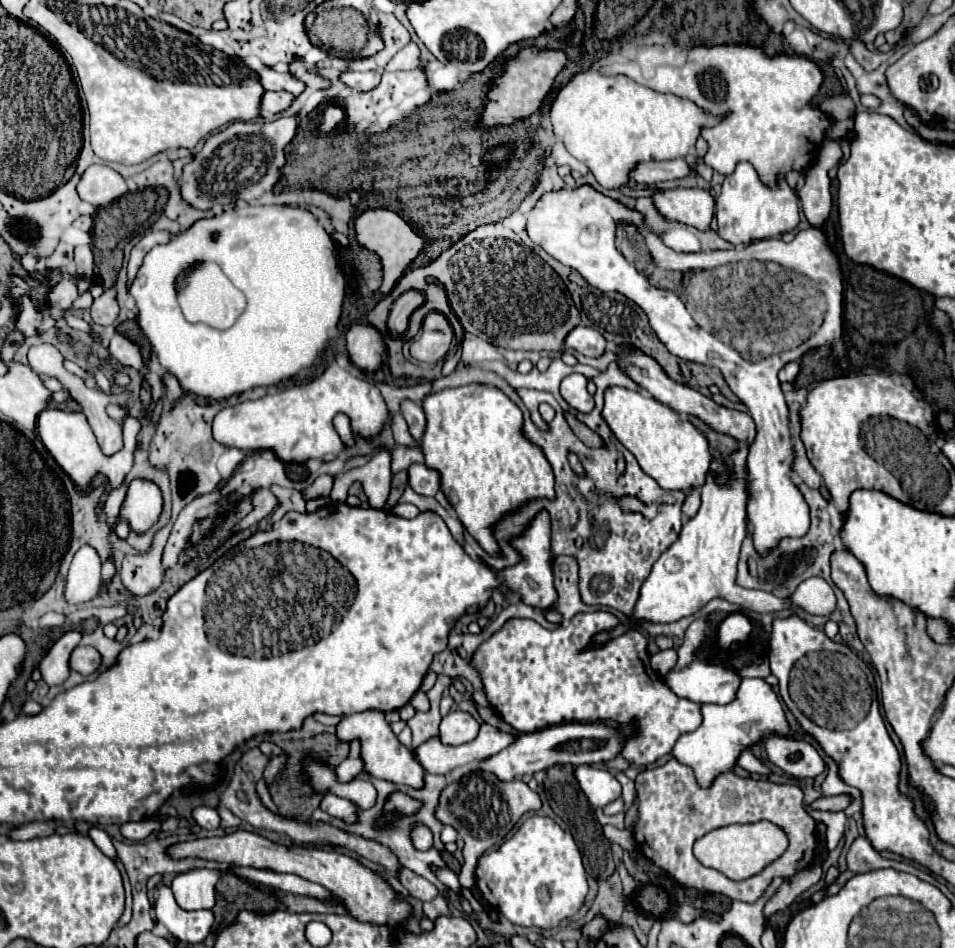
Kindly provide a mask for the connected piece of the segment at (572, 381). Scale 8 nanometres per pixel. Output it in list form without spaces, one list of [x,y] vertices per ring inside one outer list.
[[[571,373],[561,381],[561,397],[581,413],[589,413],[595,407],[587,391],[587,379],[581,373]]]

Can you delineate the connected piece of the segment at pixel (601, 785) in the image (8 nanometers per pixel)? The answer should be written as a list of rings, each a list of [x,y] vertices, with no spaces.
[[[581,765],[581,767],[575,767],[573,775],[575,775],[581,791],[585,793],[587,801],[595,809],[605,807],[607,803],[621,797],[621,785],[607,769]]]

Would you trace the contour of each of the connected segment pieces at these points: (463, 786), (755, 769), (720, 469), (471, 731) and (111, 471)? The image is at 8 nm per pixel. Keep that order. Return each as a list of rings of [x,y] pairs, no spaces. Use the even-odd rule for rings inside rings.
[[[473,771],[463,775],[459,781],[449,783],[439,799],[437,819],[445,825],[451,825],[459,837],[465,841],[463,857],[465,863],[461,867],[459,881],[463,887],[471,889],[475,885],[475,865],[477,859],[487,851],[503,843],[505,835],[513,829],[513,825],[529,811],[539,811],[541,799],[535,791],[531,791],[521,779],[515,781],[499,781],[493,773]]]
[[[745,747],[745,749],[741,751],[741,755],[737,757],[737,765],[743,767],[743,769],[747,769],[749,773],[757,773],[757,775],[769,773],[769,769],[759,763],[759,759],[753,755],[753,751],[751,751],[749,747]]]
[[[739,447],[739,449],[725,453],[725,455],[713,455],[707,479],[701,487],[701,507],[699,507],[695,517],[685,521],[679,539],[653,565],[651,575],[647,577],[647,581],[641,587],[641,595],[639,595],[639,601],[635,607],[635,619],[649,619],[655,623],[673,623],[673,621],[679,621],[687,615],[693,615],[707,601],[711,601],[715,597],[727,599],[731,603],[737,603],[737,605],[751,609],[751,611],[757,611],[757,613],[777,613],[777,611],[795,609],[795,607],[803,609],[809,615],[831,615],[835,611],[837,597],[823,577],[805,579],[789,597],[783,597],[783,599],[777,595],[771,595],[767,591],[753,591],[753,589],[743,589],[743,587],[735,585],[735,569],[737,569],[739,549],[741,549],[741,541],[747,535],[747,501],[751,495],[749,485],[747,485],[749,473],[747,473],[745,465],[747,465],[747,447]],[[725,473],[727,473],[727,483],[721,483],[721,477]]]
[[[451,711],[447,717],[441,719],[439,725],[439,739],[445,745],[463,745],[477,737],[479,723],[463,711]]]
[[[47,407],[37,417],[37,435],[41,437],[43,445],[51,453],[51,457],[55,457],[55,461],[71,477],[79,490],[87,491],[92,478],[96,474],[106,475],[106,478],[109,479],[109,485],[105,487],[103,501],[107,499],[107,493],[113,487],[121,485],[121,481],[125,479],[125,475],[133,467],[133,453],[135,453],[135,447],[137,447],[139,431],[141,431],[139,419],[127,417],[125,423],[123,423],[123,447],[113,455],[105,455],[101,451],[97,439],[95,439],[95,433],[91,431],[91,425],[87,425],[87,419],[83,417],[83,413],[73,413],[73,411],[61,411],[61,409]]]

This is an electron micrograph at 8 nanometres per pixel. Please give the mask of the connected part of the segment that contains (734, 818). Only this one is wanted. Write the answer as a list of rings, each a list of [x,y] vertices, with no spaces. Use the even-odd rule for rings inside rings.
[[[671,759],[661,767],[641,771],[635,779],[635,787],[639,795],[639,819],[633,829],[637,847],[647,859],[671,873],[685,887],[707,893],[721,893],[743,903],[755,903],[775,877],[793,877],[814,859],[817,823],[805,811],[803,791],[797,785],[781,785],[767,779],[743,779],[733,773],[721,773],[709,787],[701,787],[691,767]],[[763,819],[785,829],[789,837],[787,853],[783,859],[771,865],[771,875],[755,875],[747,879],[747,883],[733,883],[719,871],[701,865],[693,857],[693,843],[711,829],[733,823],[757,823]]]

